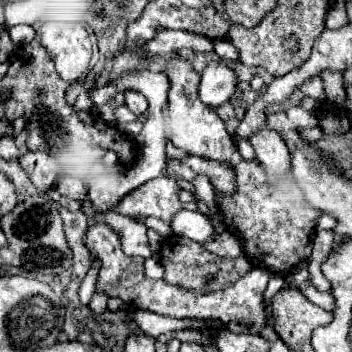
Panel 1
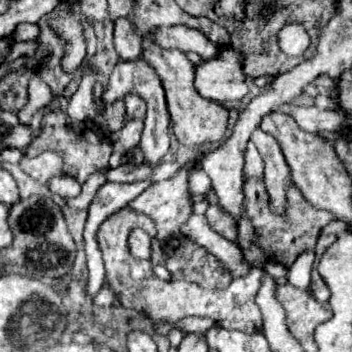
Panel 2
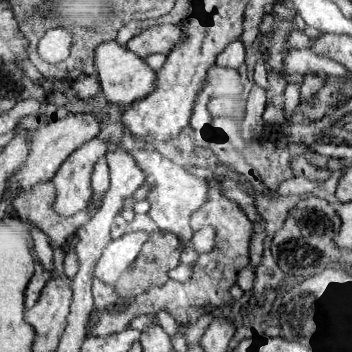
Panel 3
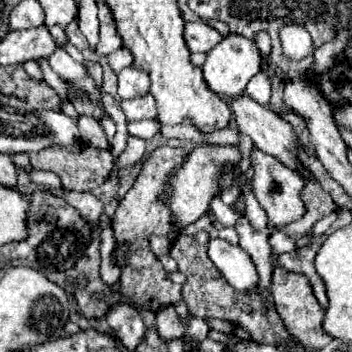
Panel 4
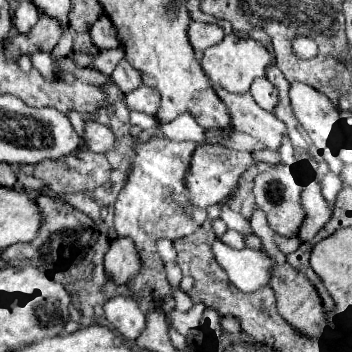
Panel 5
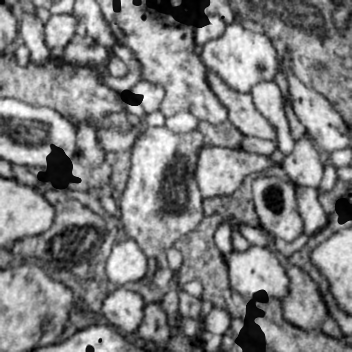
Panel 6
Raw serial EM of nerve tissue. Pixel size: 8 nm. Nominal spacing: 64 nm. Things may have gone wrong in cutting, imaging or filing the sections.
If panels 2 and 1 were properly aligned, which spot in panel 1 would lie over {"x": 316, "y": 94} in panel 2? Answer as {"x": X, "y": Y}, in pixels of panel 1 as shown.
{"x": 316, "y": 97}

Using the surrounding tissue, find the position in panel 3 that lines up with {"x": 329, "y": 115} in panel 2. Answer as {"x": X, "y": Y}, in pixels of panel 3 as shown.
{"x": 23, "y": 114}

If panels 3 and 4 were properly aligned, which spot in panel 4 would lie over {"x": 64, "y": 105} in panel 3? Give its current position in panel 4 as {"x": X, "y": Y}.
{"x": 284, "y": 105}

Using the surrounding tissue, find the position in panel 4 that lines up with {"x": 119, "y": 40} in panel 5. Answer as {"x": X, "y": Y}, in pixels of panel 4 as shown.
{"x": 121, "y": 41}

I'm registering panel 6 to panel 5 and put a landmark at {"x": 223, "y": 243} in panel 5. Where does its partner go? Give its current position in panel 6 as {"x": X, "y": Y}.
{"x": 224, "y": 243}

